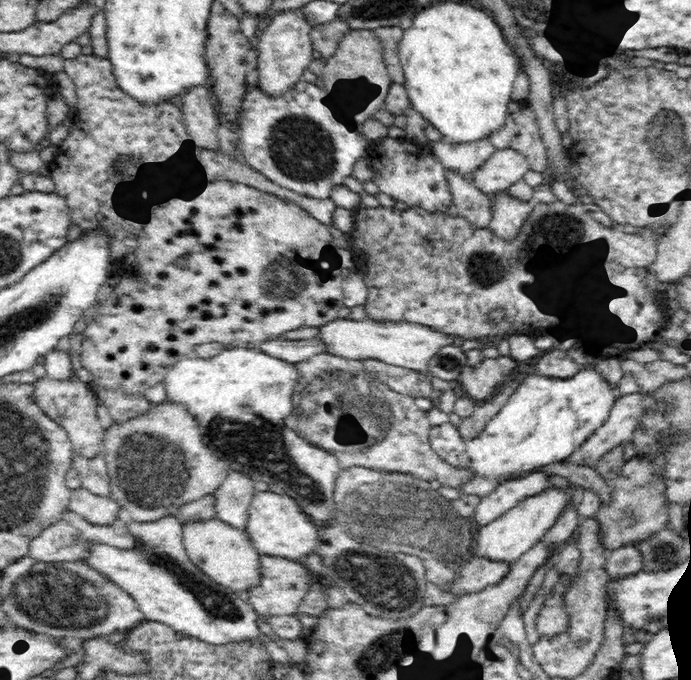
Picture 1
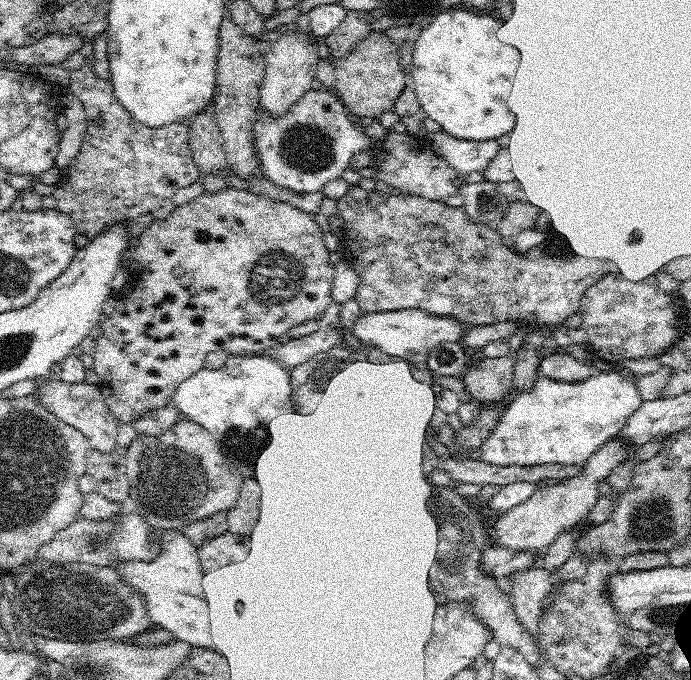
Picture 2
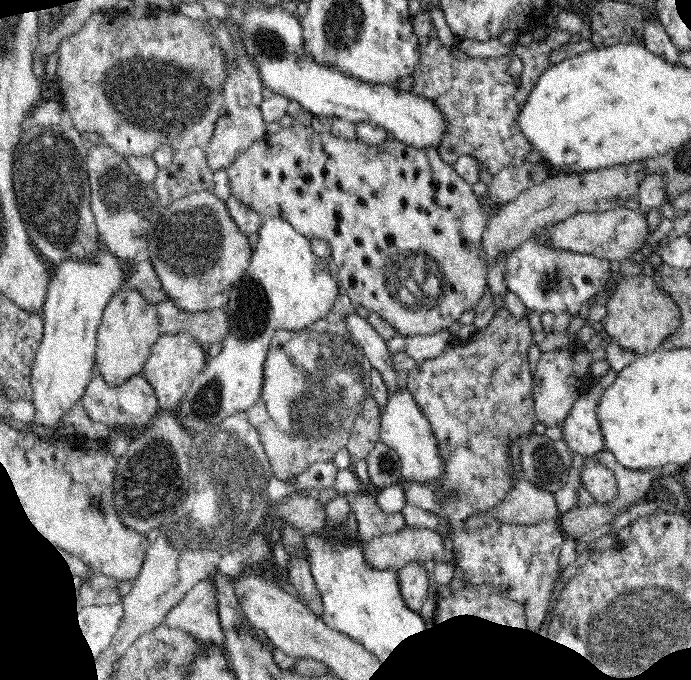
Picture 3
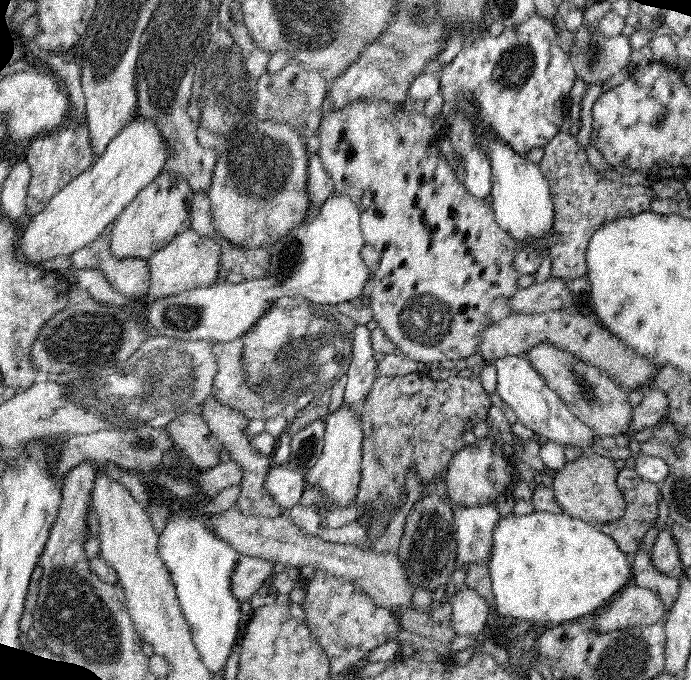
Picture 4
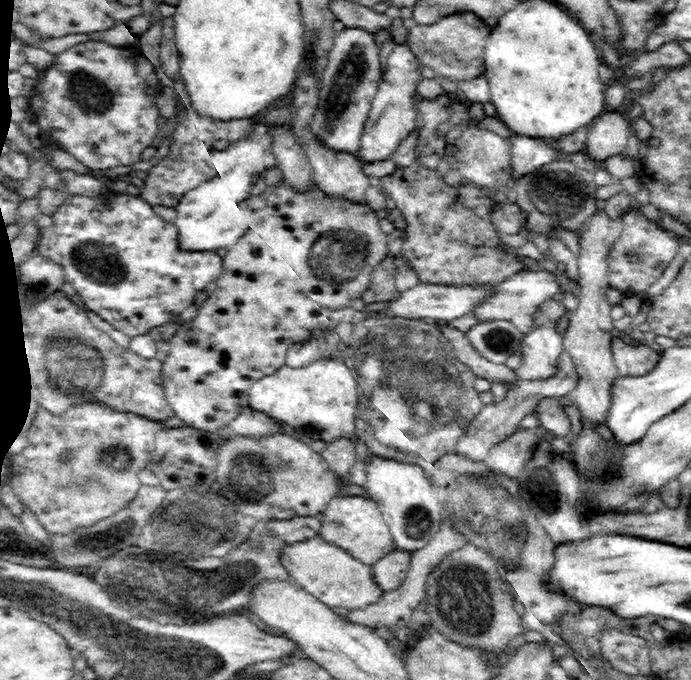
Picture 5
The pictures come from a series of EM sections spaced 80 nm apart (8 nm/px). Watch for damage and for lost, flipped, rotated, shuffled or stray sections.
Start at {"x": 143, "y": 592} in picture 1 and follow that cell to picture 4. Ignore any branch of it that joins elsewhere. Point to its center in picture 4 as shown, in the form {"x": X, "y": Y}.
{"x": 80, "y": 212}

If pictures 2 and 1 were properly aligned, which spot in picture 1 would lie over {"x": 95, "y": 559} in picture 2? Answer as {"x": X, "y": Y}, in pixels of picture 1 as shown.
{"x": 88, "y": 555}

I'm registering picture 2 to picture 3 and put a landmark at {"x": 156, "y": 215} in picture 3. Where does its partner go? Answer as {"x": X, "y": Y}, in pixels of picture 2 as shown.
{"x": 136, "y": 509}

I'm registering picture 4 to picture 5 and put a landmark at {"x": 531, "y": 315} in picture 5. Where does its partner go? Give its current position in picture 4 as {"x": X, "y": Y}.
{"x": 322, "y": 480}

